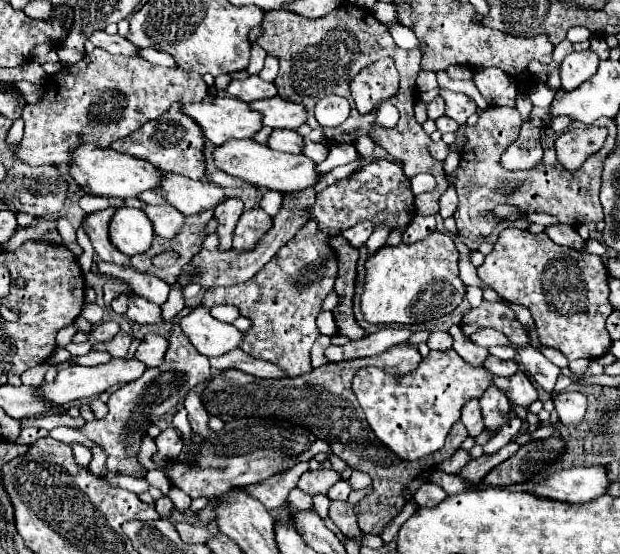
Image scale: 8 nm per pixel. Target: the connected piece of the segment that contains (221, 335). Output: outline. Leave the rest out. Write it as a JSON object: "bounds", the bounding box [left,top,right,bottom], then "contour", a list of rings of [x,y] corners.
{"bounds":[180,305,244,357],"contour":[[[202,305],[192,309],[186,317],[180,319],[180,327],[192,345],[206,357],[224,355],[240,345],[244,333],[234,325],[222,323],[210,315]]]}

